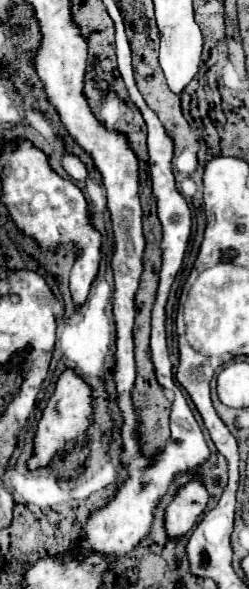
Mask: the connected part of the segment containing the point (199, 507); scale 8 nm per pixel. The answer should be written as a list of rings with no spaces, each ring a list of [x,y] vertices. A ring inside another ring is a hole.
[[[194,477],[190,483],[178,489],[178,497],[166,509],[166,533],[170,539],[178,539],[186,531],[192,529],[198,515],[206,509],[208,491],[206,487]]]

